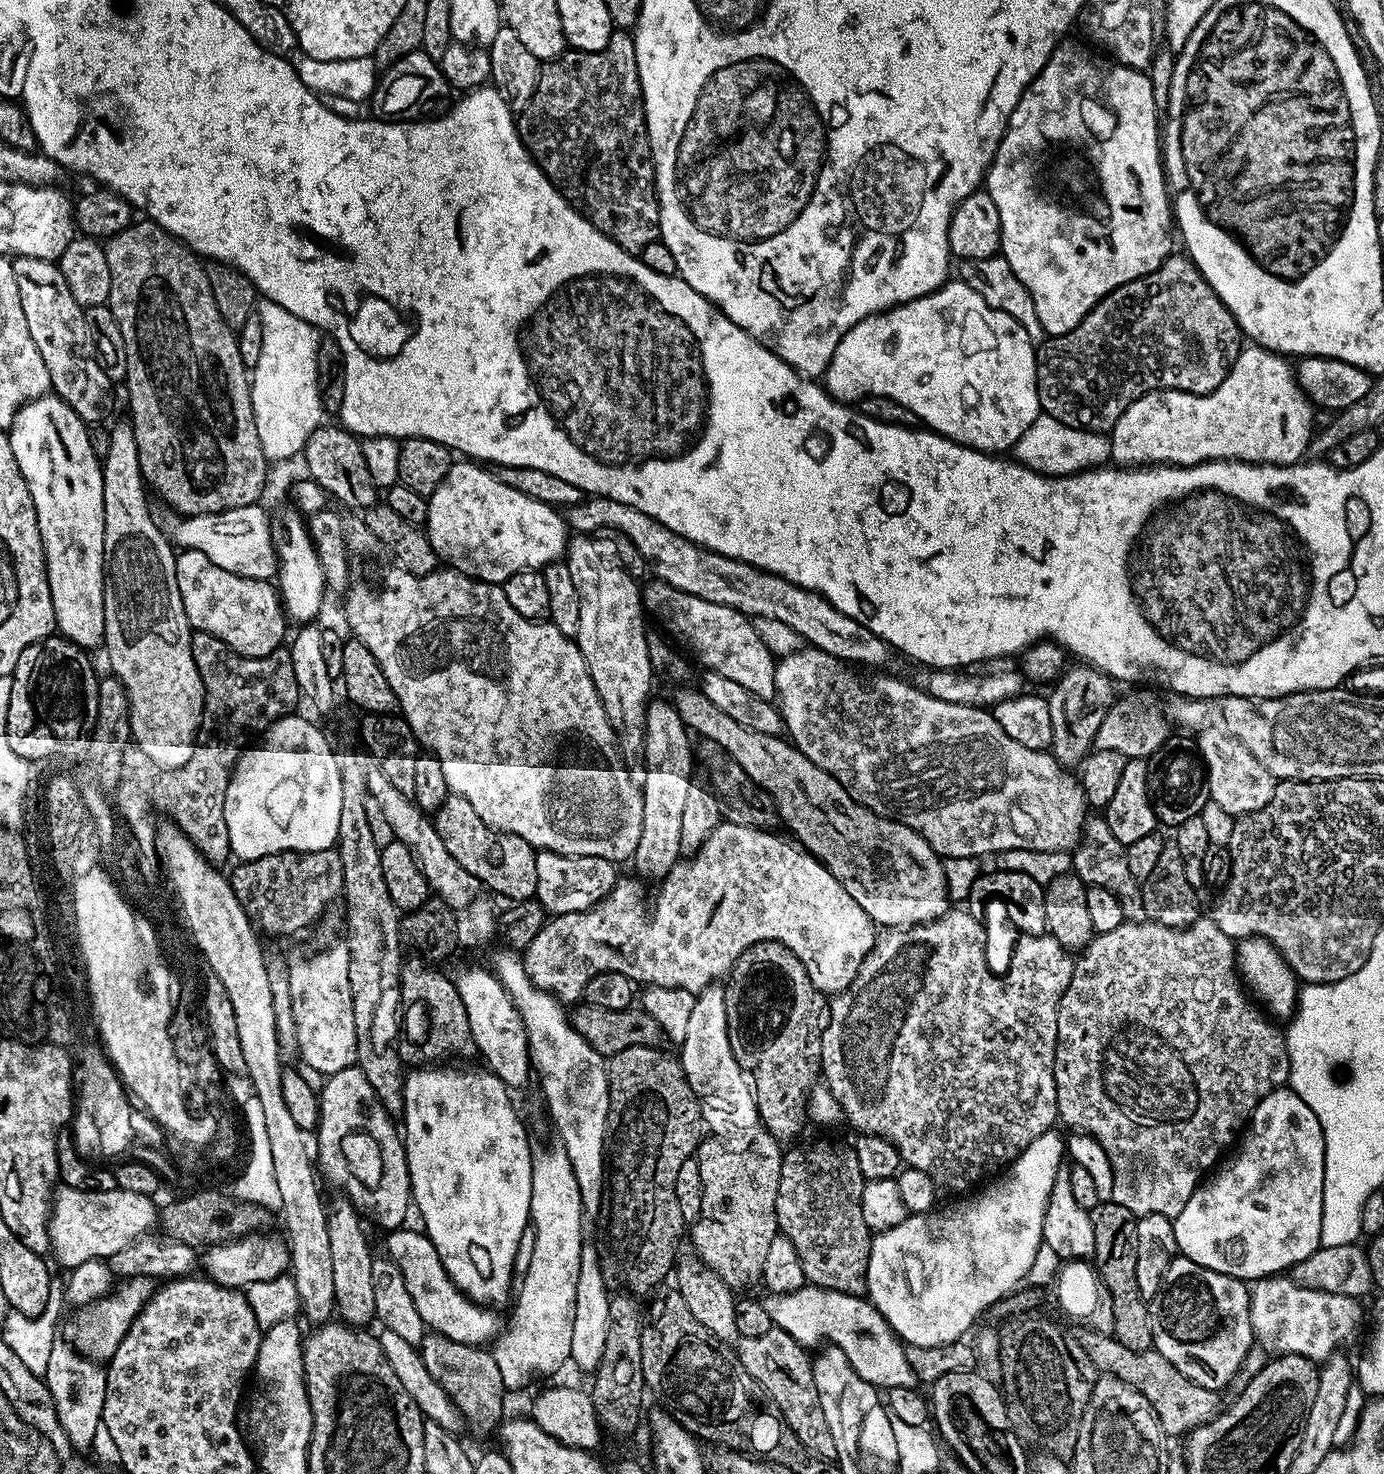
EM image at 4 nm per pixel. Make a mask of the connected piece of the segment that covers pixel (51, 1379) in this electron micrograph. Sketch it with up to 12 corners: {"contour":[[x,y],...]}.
{"contour":[[58,1336],[43,1381],[77,1453],[103,1421],[107,1371]]}

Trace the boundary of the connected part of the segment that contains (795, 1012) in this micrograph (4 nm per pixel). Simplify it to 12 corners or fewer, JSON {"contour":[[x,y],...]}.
{"contour":[[784,944],[727,977],[730,1050],[787,1142],[829,1001]]}

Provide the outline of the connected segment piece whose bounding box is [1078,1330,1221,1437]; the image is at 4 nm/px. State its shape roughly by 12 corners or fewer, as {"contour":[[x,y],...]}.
{"contour":[[1111,1335],[1078,1339],[1093,1369],[1147,1398],[1169,1437],[1217,1415],[1221,1393],[1186,1378],[1160,1352]]}

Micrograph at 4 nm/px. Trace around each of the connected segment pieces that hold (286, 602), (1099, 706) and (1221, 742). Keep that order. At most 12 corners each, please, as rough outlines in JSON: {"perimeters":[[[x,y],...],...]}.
{"perimeters":[[[270,516],[287,619],[312,622],[326,581],[305,517]],[[1074,664],[1047,695],[1052,756],[1077,769],[1118,694]],[[1199,733],[1210,800],[1233,818],[1278,783],[1239,739]]]}

